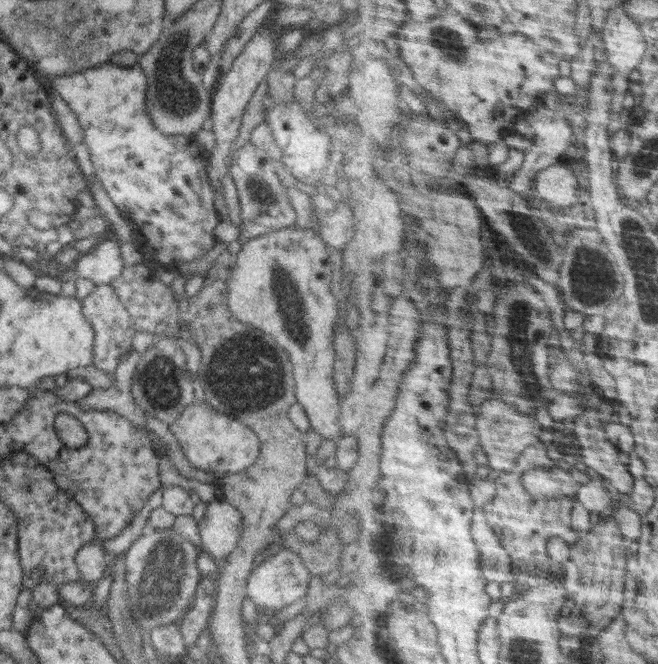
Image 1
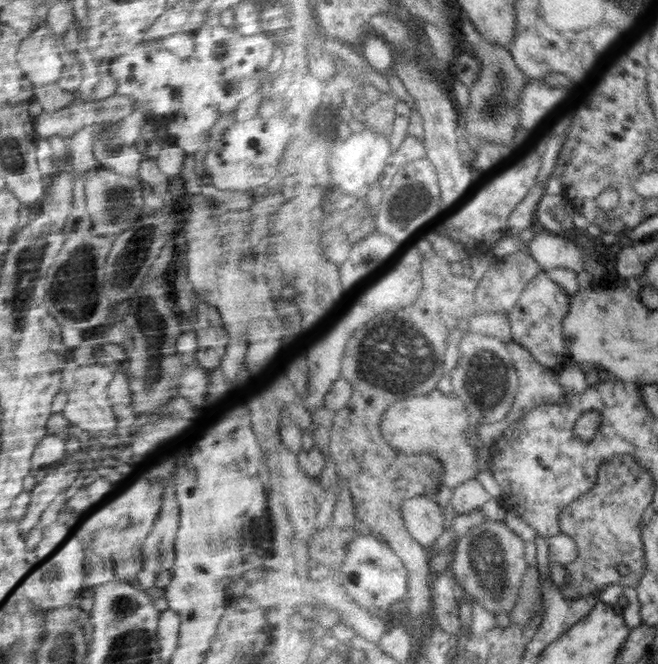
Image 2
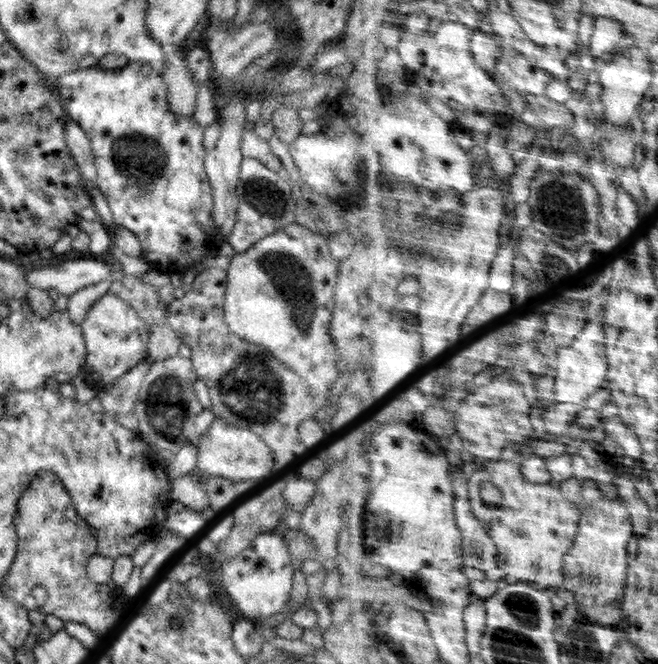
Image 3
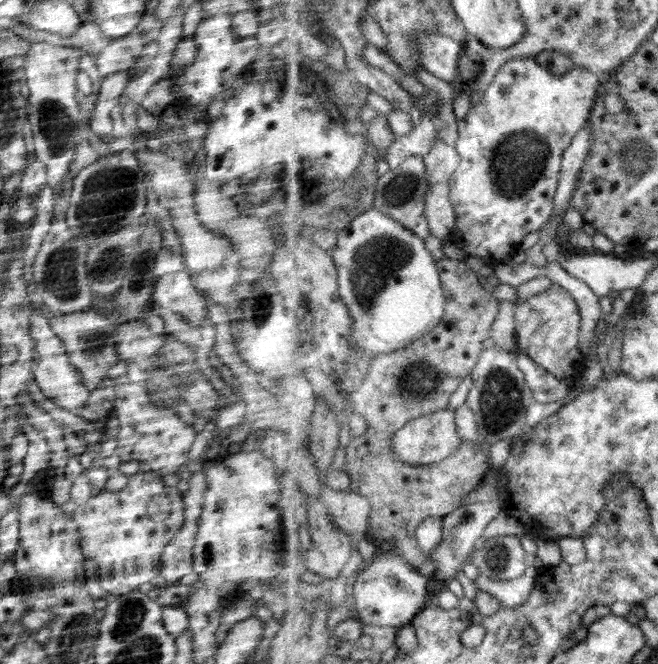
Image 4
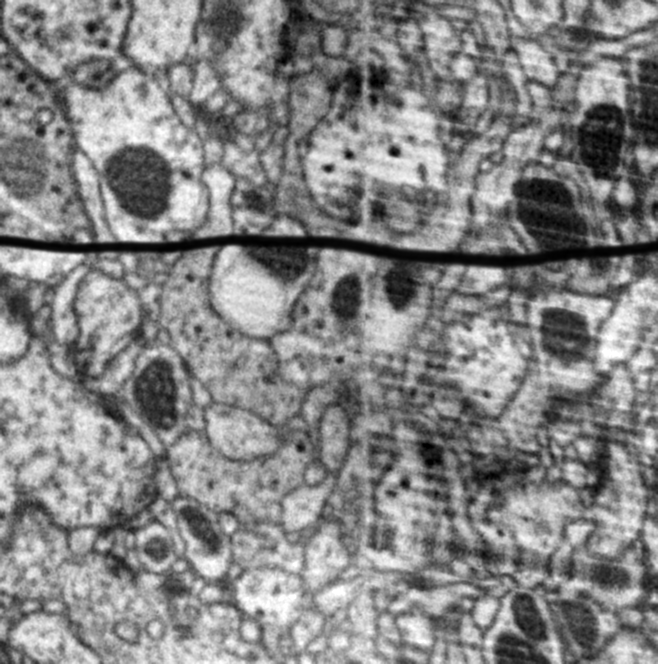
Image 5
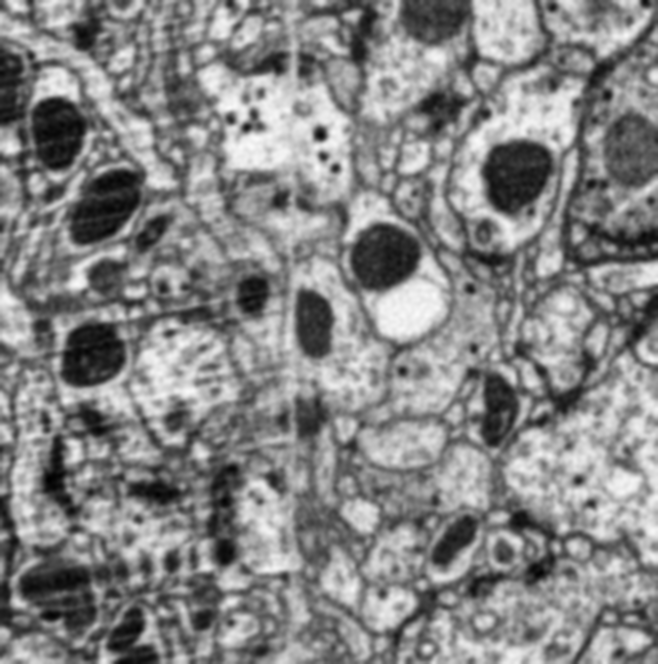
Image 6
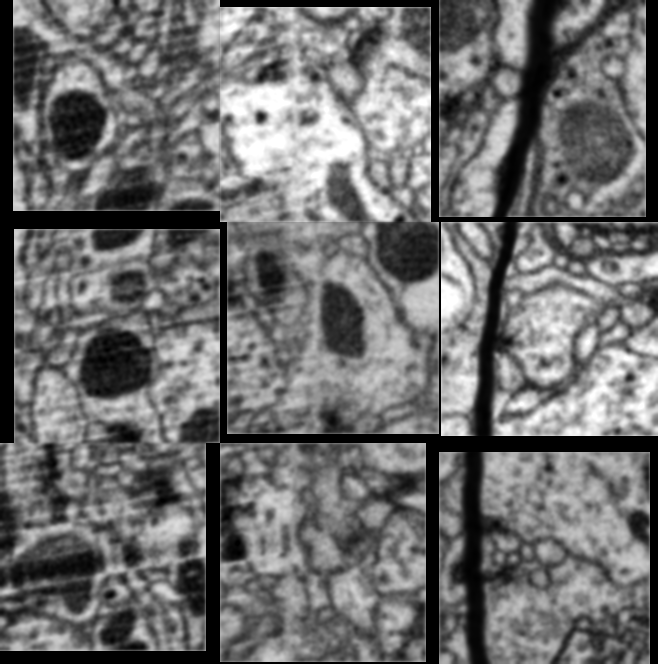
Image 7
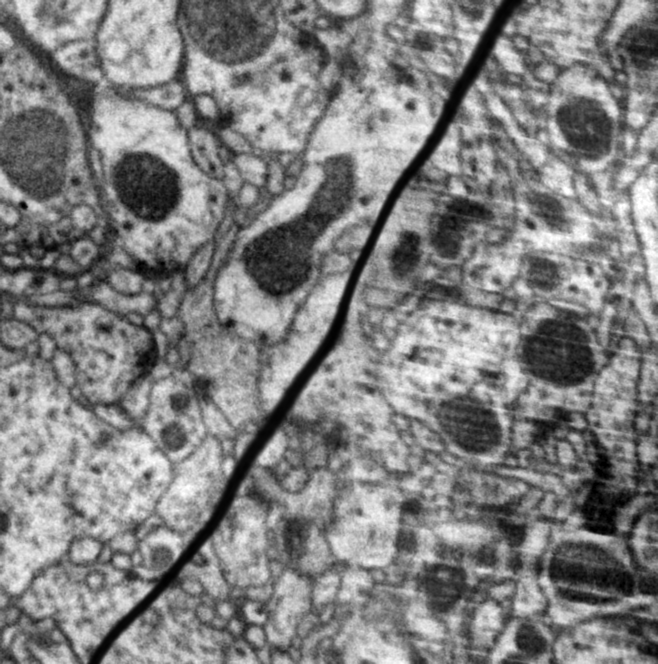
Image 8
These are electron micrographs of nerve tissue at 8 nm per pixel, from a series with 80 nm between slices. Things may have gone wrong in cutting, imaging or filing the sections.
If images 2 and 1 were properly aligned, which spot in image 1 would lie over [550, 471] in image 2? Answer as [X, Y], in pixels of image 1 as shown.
[102, 477]

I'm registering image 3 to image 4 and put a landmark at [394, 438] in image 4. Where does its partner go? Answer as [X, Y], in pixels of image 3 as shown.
[275, 453]

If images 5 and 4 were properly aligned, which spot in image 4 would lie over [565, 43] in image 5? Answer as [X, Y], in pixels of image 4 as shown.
[92, 37]

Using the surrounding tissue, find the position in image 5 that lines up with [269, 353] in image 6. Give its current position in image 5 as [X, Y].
[388, 340]

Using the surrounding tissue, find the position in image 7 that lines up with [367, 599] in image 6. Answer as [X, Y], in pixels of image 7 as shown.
[370, 598]

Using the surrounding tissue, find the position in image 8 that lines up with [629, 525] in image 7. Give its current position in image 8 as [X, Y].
[10, 523]

